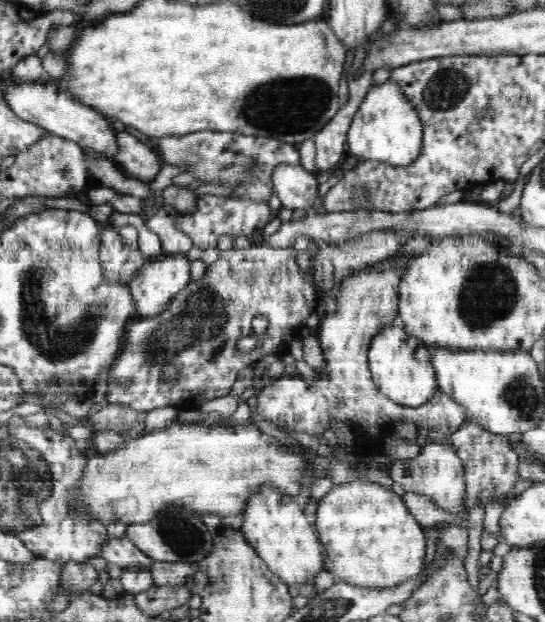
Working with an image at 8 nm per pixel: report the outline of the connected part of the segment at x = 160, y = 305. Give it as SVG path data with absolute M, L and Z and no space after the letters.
M185 253L163 255L153 260L148 260L132 280L127 284L134 300L136 315L142 319L154 319L168 309L174 296L184 290L190 280L190 259Z

